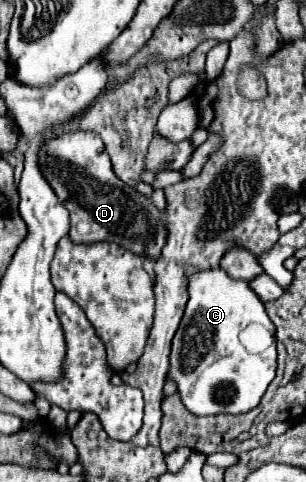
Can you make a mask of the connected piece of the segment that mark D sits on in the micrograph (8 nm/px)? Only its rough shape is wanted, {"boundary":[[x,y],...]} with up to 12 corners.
{"boundary":[[91,131],[39,149],[75,243],[115,241],[153,261],[163,211],[111,169]]}

